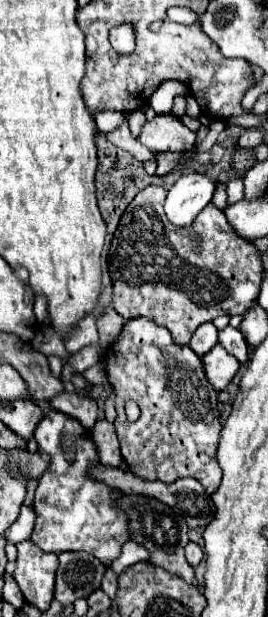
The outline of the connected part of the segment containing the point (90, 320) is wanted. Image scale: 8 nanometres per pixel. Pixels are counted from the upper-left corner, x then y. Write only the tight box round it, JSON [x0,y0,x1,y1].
[65,315,98,353]

